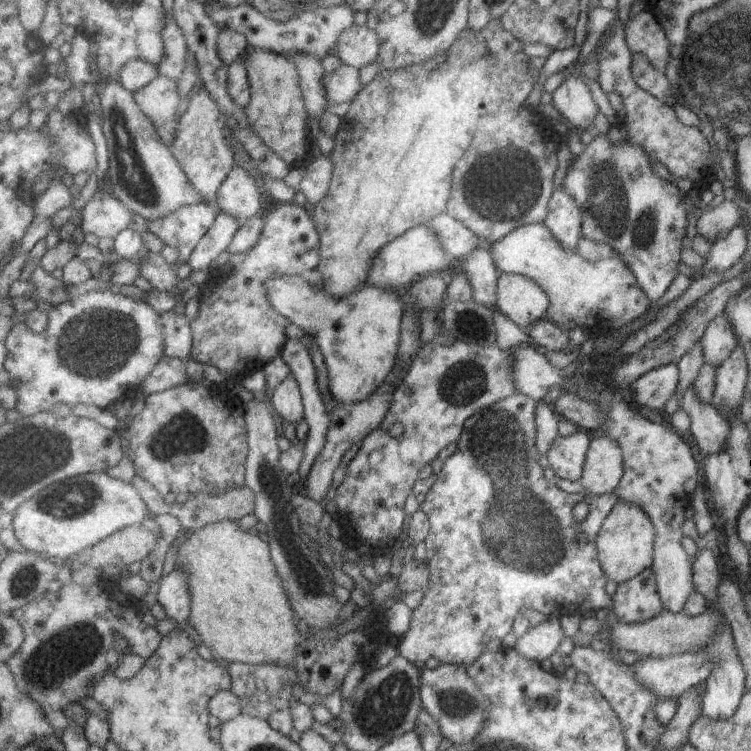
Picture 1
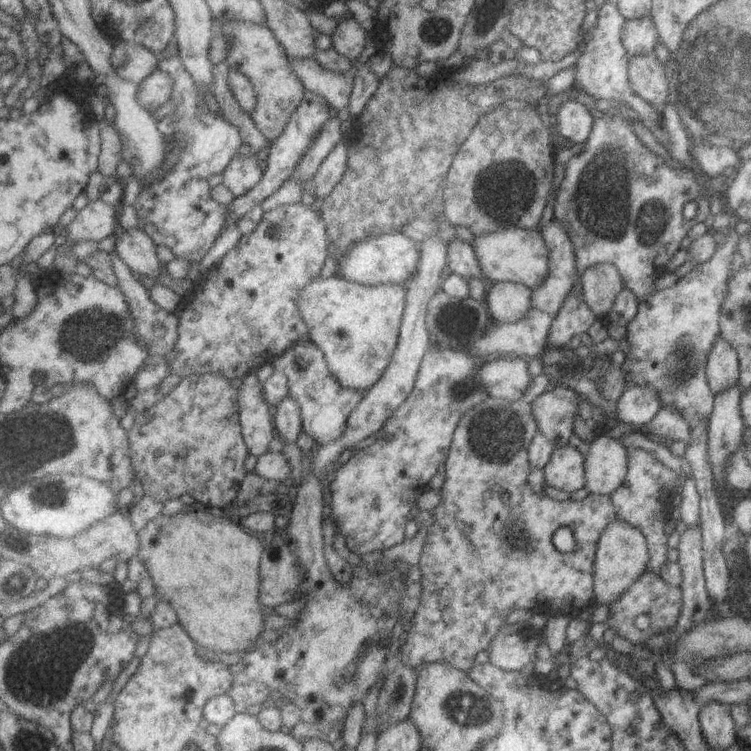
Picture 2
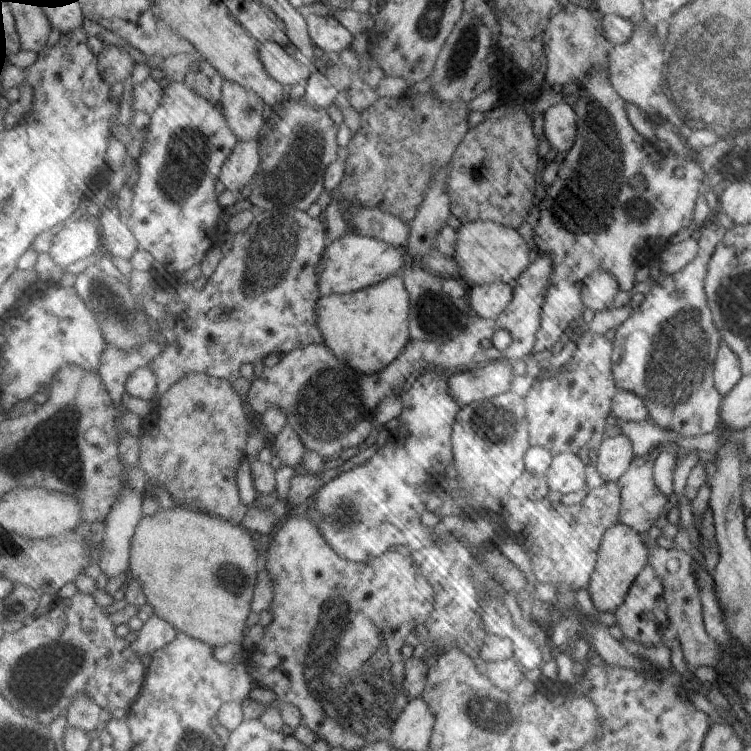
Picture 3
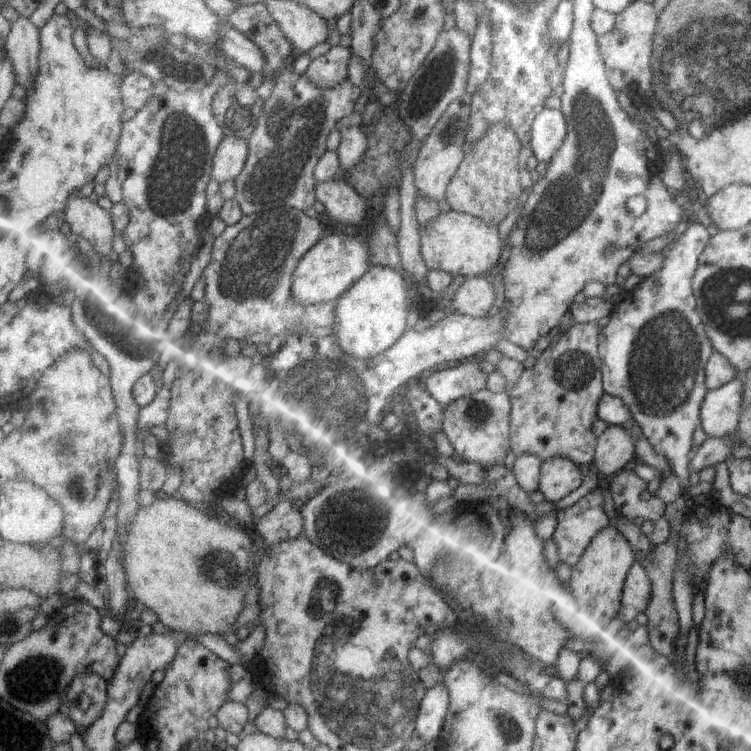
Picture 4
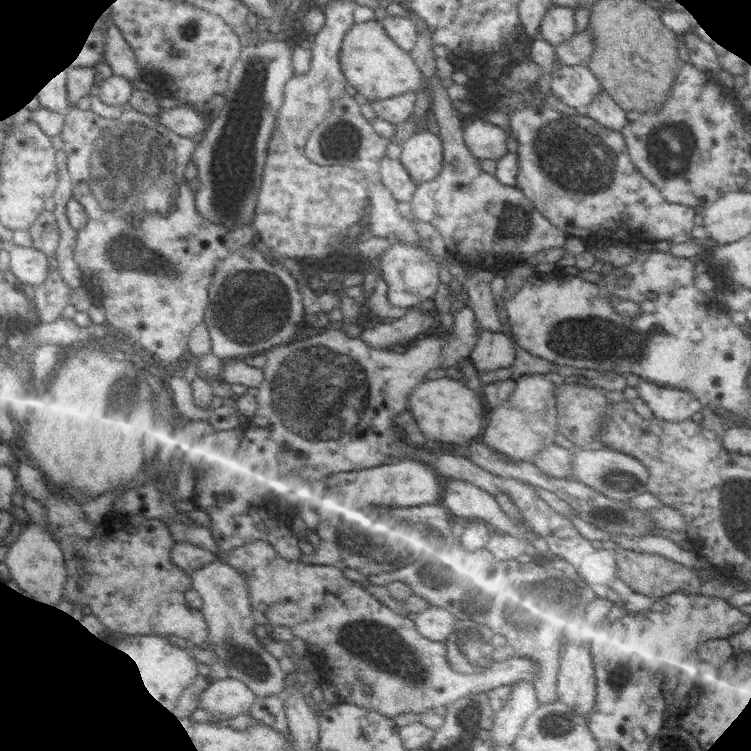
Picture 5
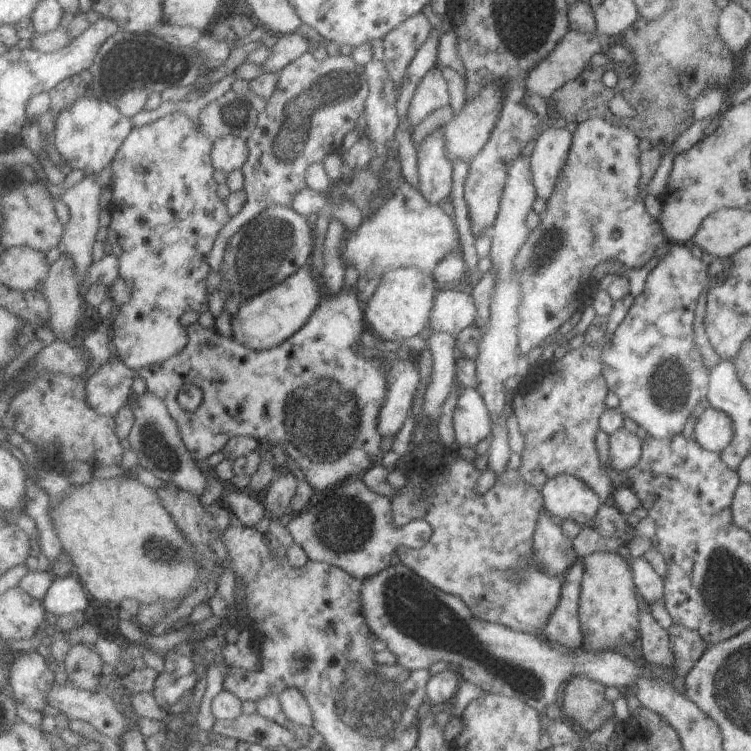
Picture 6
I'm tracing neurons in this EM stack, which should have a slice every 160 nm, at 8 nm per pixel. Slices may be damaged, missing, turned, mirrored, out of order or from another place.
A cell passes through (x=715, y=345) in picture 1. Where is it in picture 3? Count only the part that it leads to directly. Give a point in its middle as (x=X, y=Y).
(x=727, y=374)

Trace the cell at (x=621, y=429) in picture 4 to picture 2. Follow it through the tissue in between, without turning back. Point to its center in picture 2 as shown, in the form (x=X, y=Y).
(x=607, y=464)

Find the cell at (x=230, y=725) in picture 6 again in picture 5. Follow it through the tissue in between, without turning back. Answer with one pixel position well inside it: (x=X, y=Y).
(x=46, y=235)

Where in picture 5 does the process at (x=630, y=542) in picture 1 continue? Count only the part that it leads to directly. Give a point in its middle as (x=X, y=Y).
(x=377, y=66)

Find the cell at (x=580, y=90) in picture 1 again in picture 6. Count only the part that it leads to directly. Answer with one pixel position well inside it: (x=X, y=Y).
(x=551, y=154)

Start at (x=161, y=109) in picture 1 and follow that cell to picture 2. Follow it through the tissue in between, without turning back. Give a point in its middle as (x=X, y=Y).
(x=157, y=89)

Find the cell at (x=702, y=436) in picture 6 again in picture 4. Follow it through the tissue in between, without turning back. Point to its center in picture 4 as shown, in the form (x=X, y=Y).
(x=721, y=409)

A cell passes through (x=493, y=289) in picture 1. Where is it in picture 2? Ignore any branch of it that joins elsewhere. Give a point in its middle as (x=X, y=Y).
(x=463, y=260)

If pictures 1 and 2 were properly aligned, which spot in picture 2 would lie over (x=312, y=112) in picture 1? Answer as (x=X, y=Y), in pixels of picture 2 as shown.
(x=318, y=111)

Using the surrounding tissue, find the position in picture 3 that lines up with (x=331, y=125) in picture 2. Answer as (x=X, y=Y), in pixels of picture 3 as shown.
(x=325, y=126)

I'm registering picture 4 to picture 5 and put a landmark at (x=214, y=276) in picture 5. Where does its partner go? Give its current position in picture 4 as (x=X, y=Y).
(x=347, y=573)

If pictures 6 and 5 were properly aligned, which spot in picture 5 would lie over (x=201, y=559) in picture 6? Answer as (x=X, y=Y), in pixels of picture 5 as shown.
(x=127, y=385)

